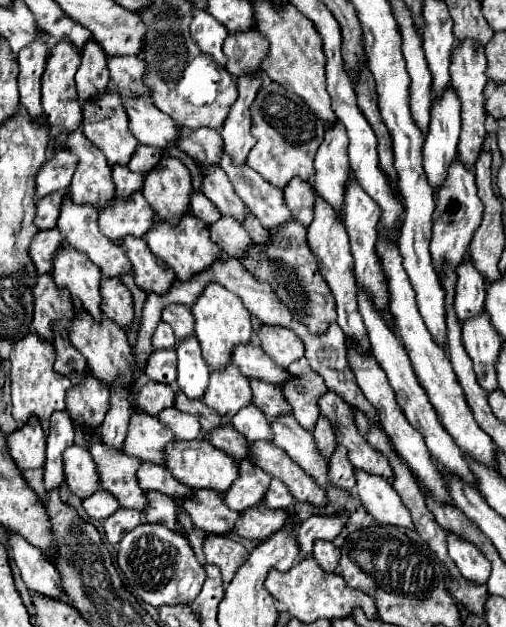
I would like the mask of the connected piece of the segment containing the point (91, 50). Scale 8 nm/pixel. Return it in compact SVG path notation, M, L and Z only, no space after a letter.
M93 38L83 48L83 60L75 74L75 84L79 92L79 100L85 102L93 94L107 88L109 74L107 74L107 54Z

